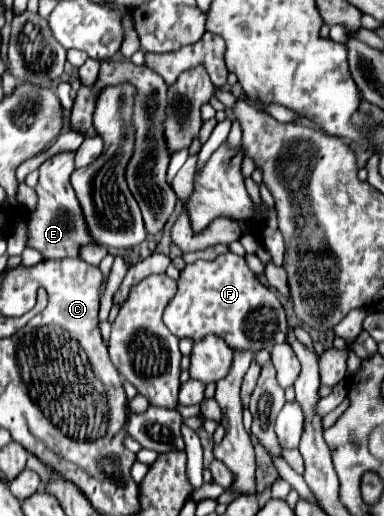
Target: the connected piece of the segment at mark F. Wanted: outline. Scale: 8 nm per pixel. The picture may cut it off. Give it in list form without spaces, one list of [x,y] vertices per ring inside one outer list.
[[[224,253],[216,257],[214,261],[196,261],[192,265],[186,265],[180,271],[178,279],[178,291],[176,297],[166,305],[164,309],[164,325],[178,337],[178,339],[192,339],[200,341],[208,335],[218,335],[222,337],[230,349],[240,351],[248,349],[252,353],[258,353],[260,349],[272,349],[272,345],[284,343],[286,341],[286,315],[284,309],[274,295],[270,287],[260,283],[258,275],[252,273],[244,261],[244,257],[234,255],[234,253]]]

